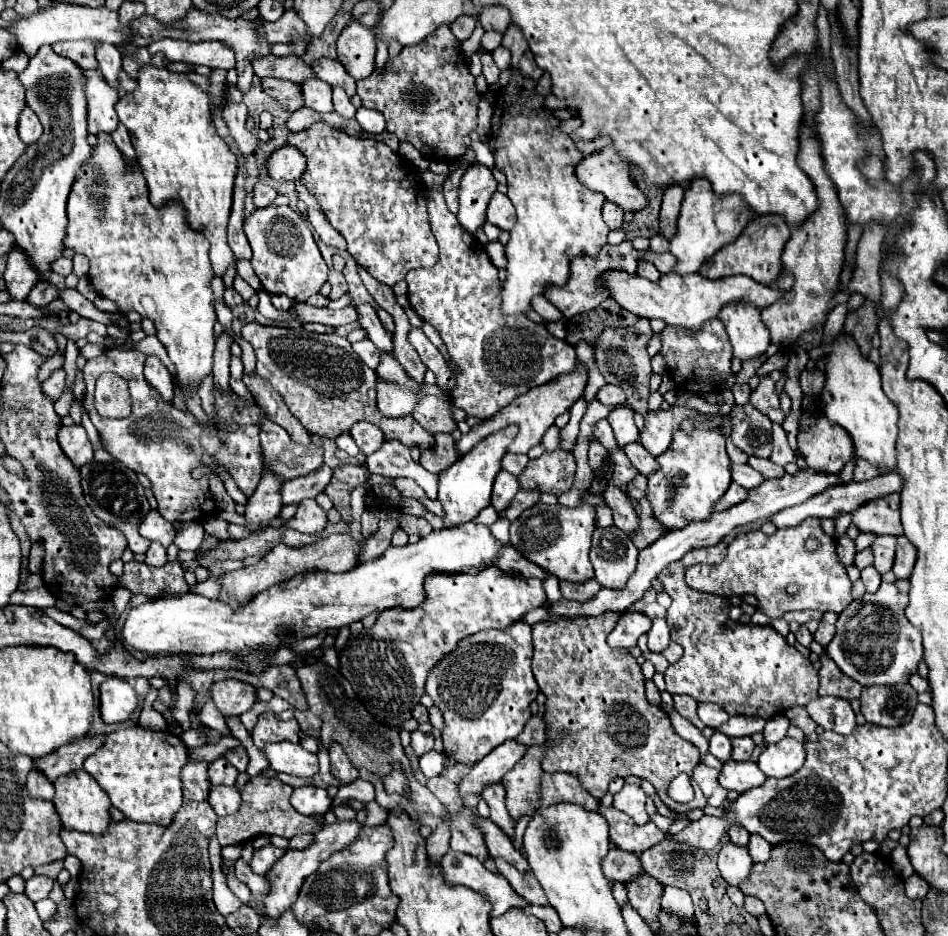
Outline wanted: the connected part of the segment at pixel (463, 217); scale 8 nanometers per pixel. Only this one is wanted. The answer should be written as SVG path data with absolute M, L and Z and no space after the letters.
M475 162L467 168L459 188L457 220L469 234L477 234L477 230L485 224L485 208L495 190L497 182L487 166Z

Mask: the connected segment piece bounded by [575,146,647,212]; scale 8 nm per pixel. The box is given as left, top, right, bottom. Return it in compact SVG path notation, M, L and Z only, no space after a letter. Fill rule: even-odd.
M609 146L601 152L585 156L577 164L575 174L589 190L601 192L623 210L637 212L647 204L643 192L629 178L629 164Z

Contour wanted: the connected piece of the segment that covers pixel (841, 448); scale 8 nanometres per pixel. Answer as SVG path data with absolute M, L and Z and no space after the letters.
M819 412L815 424L799 430L797 444L805 456L805 468L825 474L839 474L855 454L849 434L831 424L823 412Z

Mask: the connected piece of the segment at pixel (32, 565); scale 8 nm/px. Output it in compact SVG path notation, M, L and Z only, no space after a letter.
M31 544L29 570L31 570L31 574L41 574L41 570L43 570L43 546L39 546L39 544Z

